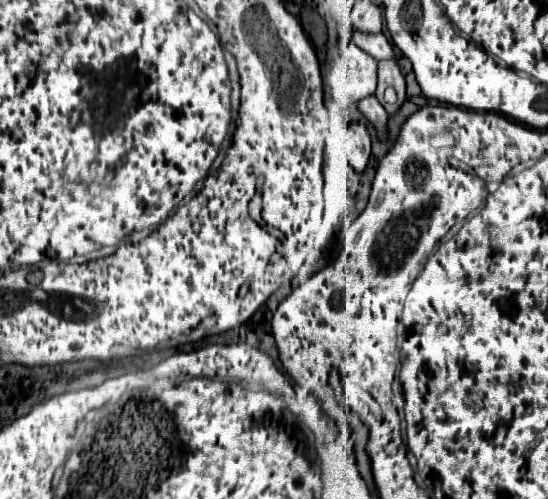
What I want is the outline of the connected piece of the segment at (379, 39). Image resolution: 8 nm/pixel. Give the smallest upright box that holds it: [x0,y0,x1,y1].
[352,28,394,60]

